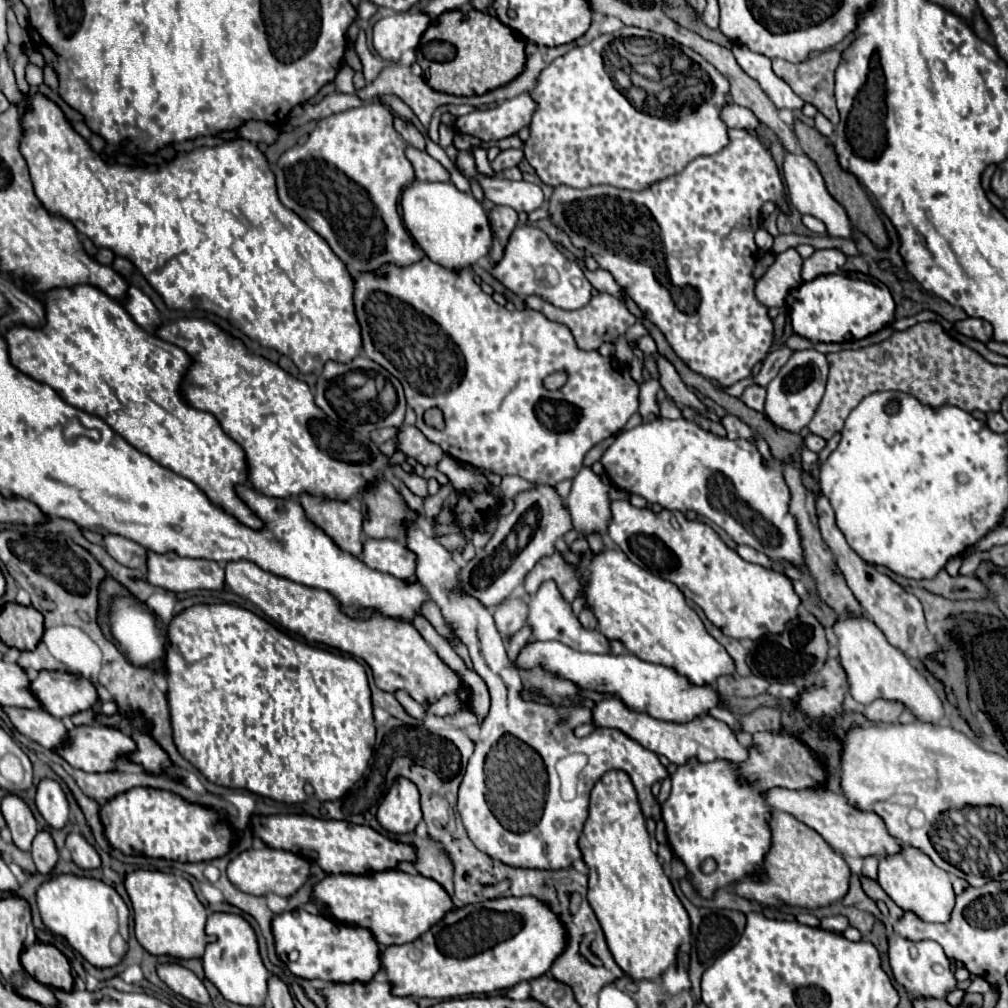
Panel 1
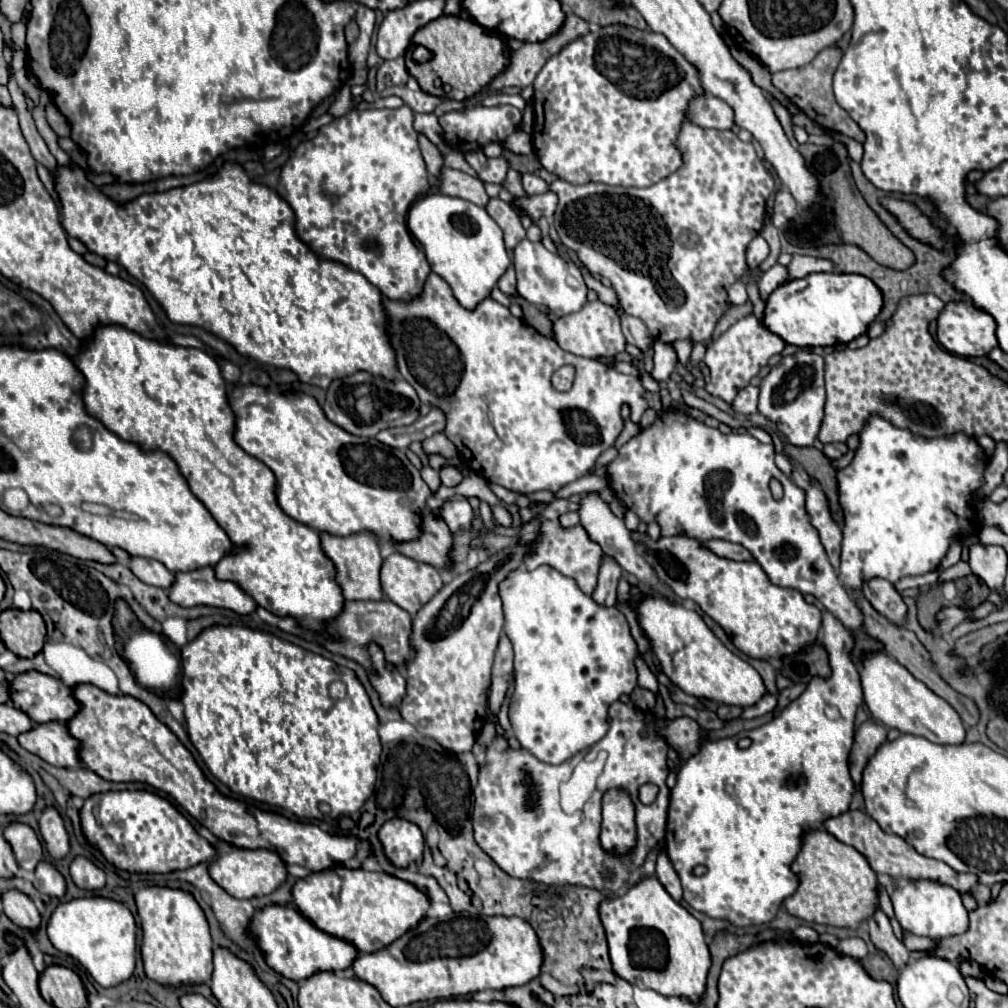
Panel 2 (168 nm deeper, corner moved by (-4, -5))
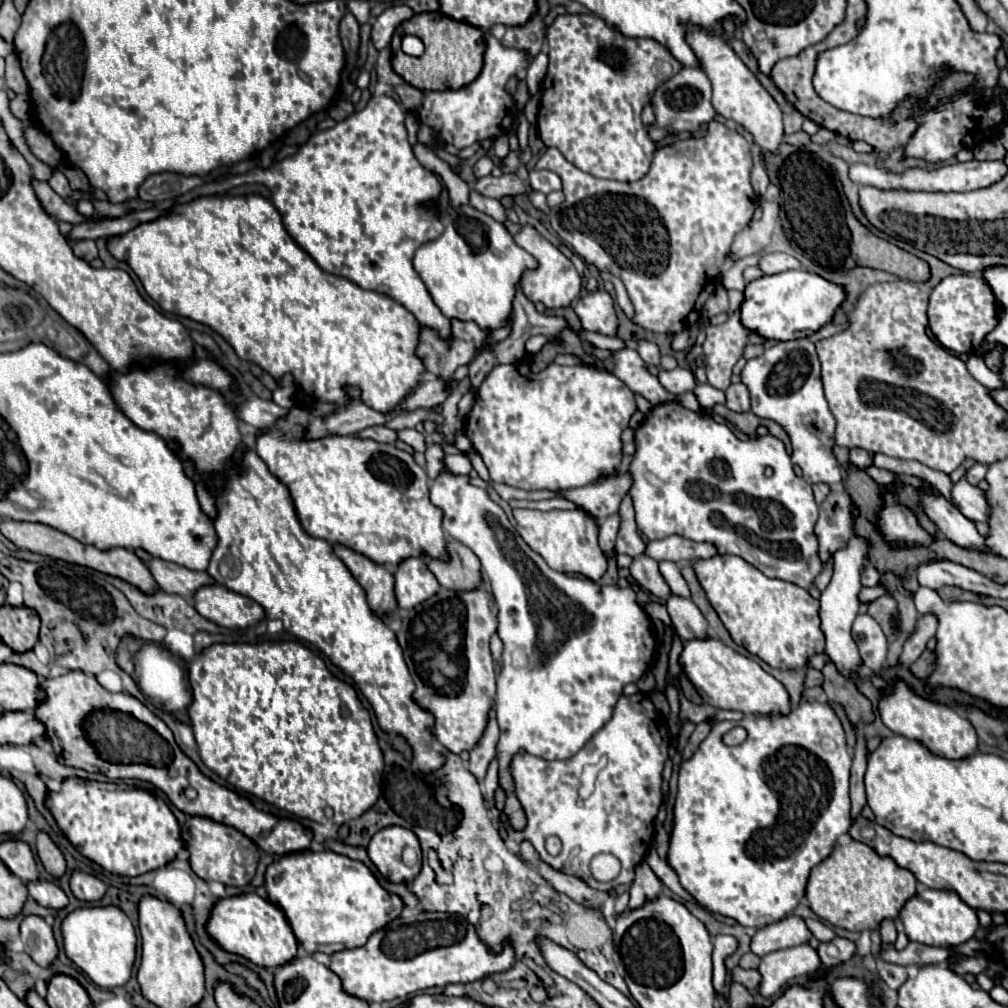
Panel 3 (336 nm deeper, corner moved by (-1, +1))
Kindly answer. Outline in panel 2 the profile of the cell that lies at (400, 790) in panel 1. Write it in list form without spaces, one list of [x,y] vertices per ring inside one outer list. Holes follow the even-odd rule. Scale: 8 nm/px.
[[[391,819],[379,829],[379,841],[383,843],[385,857],[399,869],[421,863],[425,839],[415,823],[403,819]]]

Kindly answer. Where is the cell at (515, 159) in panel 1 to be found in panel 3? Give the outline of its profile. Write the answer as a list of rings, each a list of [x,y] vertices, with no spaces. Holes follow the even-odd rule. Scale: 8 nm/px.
[[[482,157],[482,159],[478,159],[476,165],[474,165],[474,175],[476,175],[476,177],[490,175],[492,169],[494,169],[494,161],[492,161],[490,157]]]

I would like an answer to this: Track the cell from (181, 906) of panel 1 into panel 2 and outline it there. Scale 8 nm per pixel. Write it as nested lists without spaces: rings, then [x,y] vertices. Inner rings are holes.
[[[143,887],[135,893],[135,903],[143,929],[141,957],[145,975],[169,987],[209,983],[213,971],[213,941],[207,919],[193,895],[169,887]]]

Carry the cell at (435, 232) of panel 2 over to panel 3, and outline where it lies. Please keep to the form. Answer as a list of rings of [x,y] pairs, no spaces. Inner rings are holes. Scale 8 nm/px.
[[[460,205],[454,207],[454,223],[448,223],[438,239],[416,251],[414,267],[448,319],[456,317],[474,321],[482,329],[498,329],[512,311],[512,297],[522,271],[536,267],[536,261],[514,243],[502,223],[472,205]]]

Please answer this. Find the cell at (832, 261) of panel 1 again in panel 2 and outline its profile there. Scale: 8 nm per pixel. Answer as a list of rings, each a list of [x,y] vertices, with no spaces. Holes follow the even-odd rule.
[[[793,255],[793,257],[791,257],[791,263],[787,265],[787,275],[789,275],[789,279],[805,277],[805,275],[809,275],[809,273],[821,273],[821,271],[833,271],[833,263],[829,263],[827,259]]]

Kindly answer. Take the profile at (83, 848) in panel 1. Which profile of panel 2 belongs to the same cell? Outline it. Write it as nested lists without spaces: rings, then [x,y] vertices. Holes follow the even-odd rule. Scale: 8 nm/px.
[[[75,857],[75,861],[71,863],[71,877],[73,883],[85,891],[101,889],[105,885],[105,873],[85,857]]]

